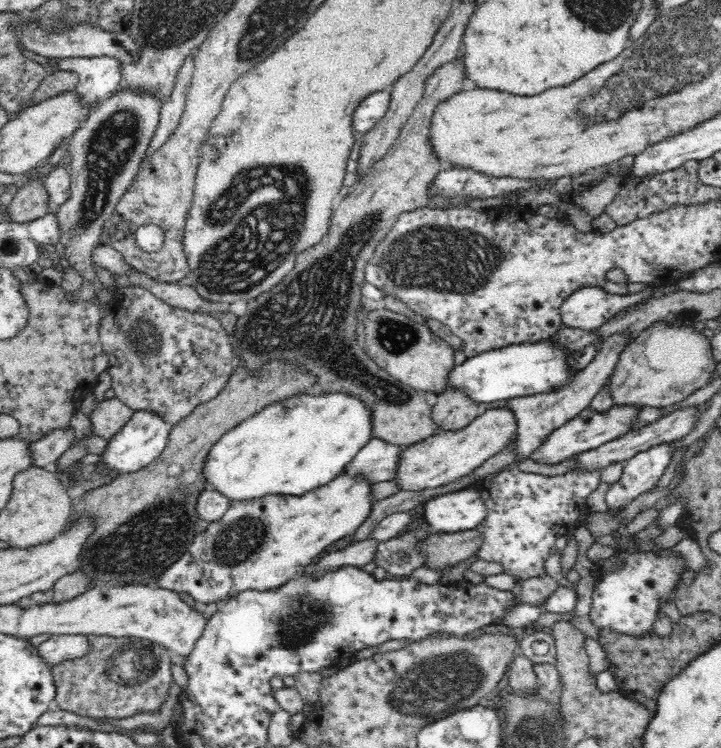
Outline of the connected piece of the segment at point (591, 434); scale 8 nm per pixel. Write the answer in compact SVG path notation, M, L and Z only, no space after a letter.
M614 403L605 411L596 411L588 406L582 412L577 413L572 420L566 422L564 426L550 434L546 438L546 442L532 454L531 458L540 464L558 464L572 455L598 448L636 430L640 410L642 410L640 405L622 403Z

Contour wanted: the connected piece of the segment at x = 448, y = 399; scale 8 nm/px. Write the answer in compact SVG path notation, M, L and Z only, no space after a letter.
M449 387L438 395L431 409L438 431L461 429L478 416L478 401L460 387Z

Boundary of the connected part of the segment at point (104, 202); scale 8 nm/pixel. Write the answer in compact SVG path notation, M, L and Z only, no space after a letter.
M119 92L100 102L92 112L91 118L78 128L71 136L67 146L67 163L71 170L71 195L68 200L59 204L53 215L60 228L60 245L64 246L65 264L76 269L83 280L93 283L96 279L91 254L97 248L102 236L106 220L110 220L115 210L115 204L128 190L135 180L142 155L158 126L158 114L162 108L160 101L154 97L140 97L135 92Z

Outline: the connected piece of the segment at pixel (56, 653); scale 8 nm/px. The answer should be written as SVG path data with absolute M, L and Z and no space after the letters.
M70 633L51 635L46 642L36 646L36 655L45 666L53 667L64 660L76 659L90 652L93 647L86 635L73 635Z

